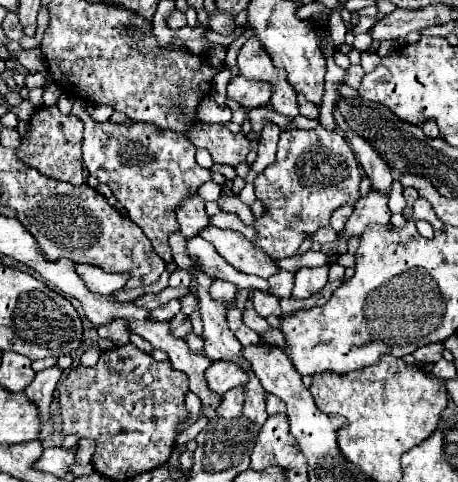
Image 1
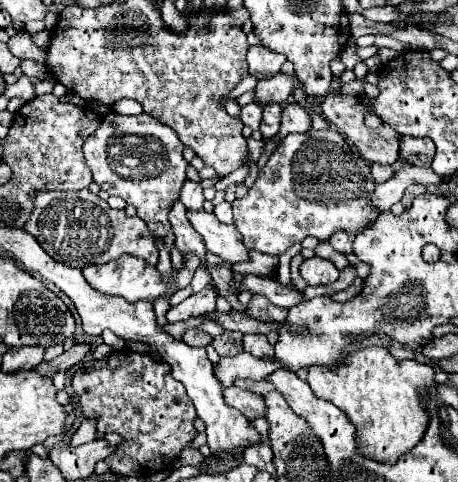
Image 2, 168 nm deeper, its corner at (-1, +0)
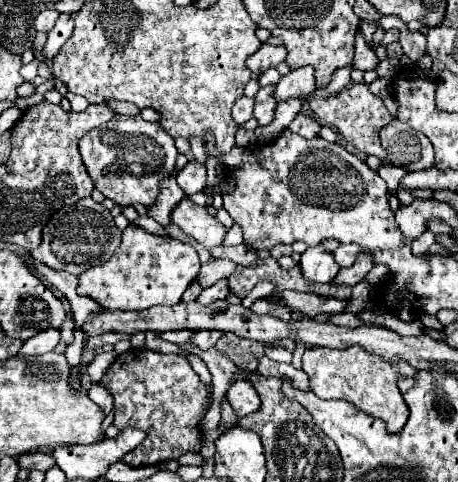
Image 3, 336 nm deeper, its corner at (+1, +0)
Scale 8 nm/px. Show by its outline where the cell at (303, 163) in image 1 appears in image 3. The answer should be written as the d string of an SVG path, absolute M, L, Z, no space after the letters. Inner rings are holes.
M285 130L273 144L263 148L235 146L223 156L219 156L219 152L213 148L213 138L207 136L205 150L207 156L217 156L221 162L225 162L225 168L235 178L235 188L223 194L223 208L243 228L243 244L253 250L271 250L277 244L293 244L295 240L301 240L307 246L317 246L325 238L335 238L337 242L345 244L355 242L365 250L399 248L405 242L389 208L385 180L337 142L327 142L319 136L307 140Z

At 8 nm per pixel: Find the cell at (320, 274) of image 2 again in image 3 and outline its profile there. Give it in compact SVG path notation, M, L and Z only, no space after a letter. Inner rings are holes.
M321 246L307 248L301 254L299 266L307 282L319 282L319 284L333 282L335 274L339 272L339 264L333 260L333 254L325 252Z

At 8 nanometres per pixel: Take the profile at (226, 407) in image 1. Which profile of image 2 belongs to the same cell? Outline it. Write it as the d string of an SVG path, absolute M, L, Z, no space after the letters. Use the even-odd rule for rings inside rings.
M229 386L223 392L223 396L225 396L225 404L229 404L231 408L237 408L247 420L255 420L265 414L265 402L259 394L253 394L237 386Z

